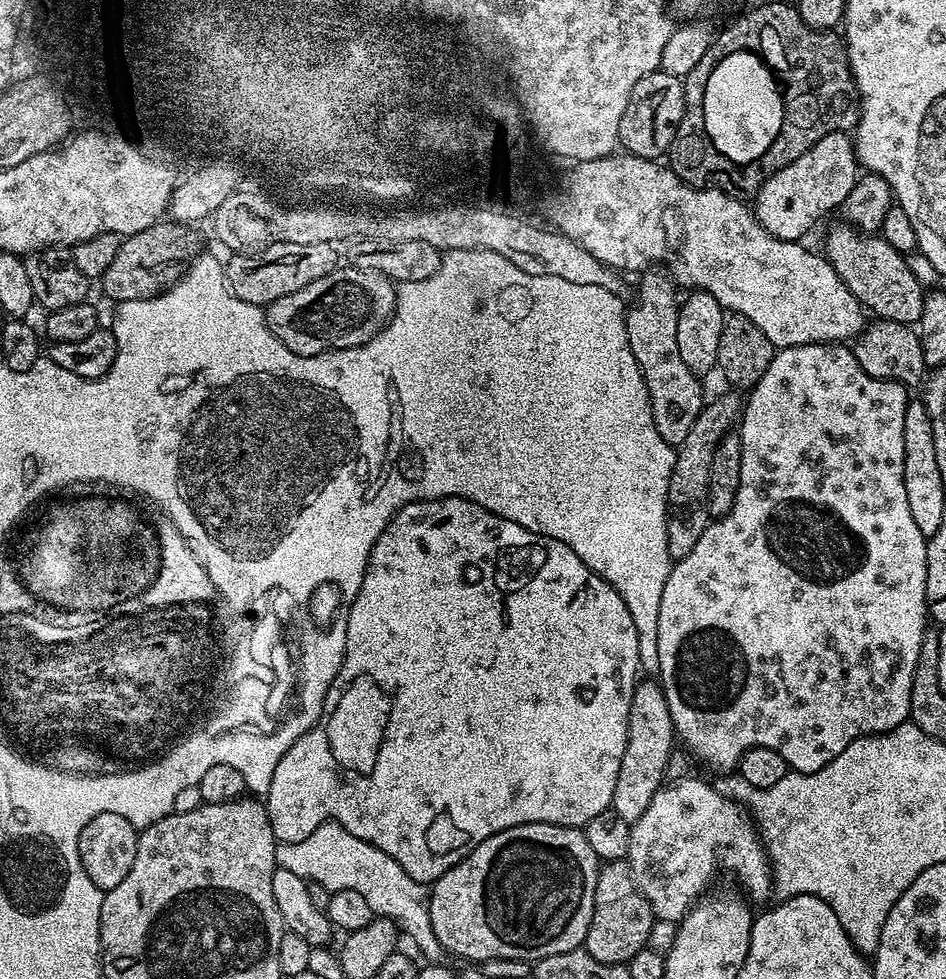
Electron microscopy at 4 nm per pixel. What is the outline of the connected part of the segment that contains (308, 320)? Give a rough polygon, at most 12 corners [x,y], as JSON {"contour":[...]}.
{"contour":[[338,266],[264,308],[294,354],[373,340],[396,310],[380,272]]}

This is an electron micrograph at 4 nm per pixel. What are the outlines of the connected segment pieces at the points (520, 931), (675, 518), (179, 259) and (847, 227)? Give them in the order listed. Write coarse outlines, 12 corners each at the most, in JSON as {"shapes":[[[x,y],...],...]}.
{"shapes":[[[523,824],[433,880],[464,960],[583,945],[601,861],[579,828]],[[728,390],[676,448],[666,542],[686,558],[710,523],[714,450],[742,415]],[[151,224],[121,239],[110,299],[159,296],[194,256],[189,229]],[[847,222],[828,265],[873,317],[915,325],[926,292],[905,253]]]}

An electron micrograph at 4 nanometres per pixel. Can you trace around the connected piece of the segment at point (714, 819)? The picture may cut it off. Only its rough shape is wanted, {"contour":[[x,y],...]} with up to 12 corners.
{"contour":[[665,783],[627,862],[655,919],[683,920],[716,864],[749,901],[772,865],[740,805]]}

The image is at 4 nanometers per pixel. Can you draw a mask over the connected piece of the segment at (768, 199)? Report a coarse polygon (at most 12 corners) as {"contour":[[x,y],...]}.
{"contour":[[826,134],[765,178],[756,220],[803,241],[857,179],[853,137]]}

